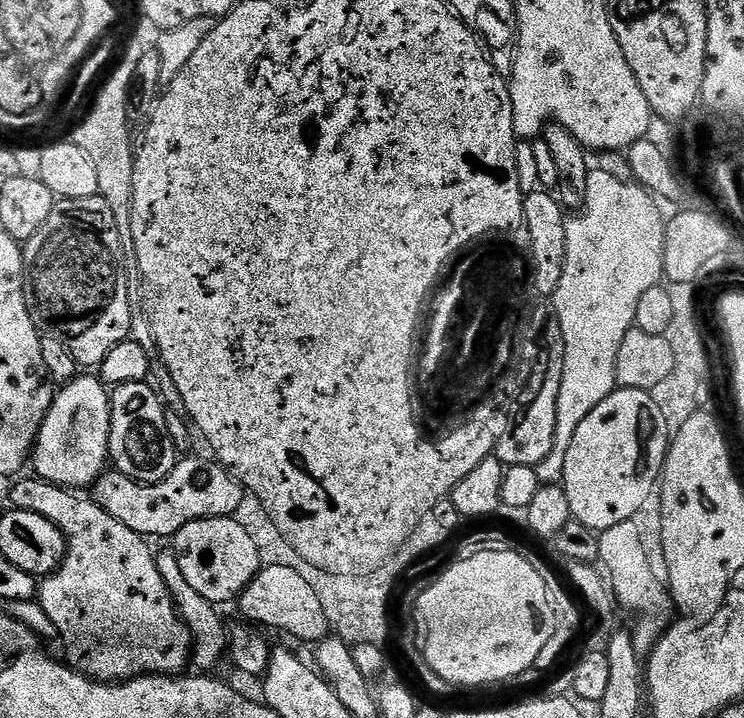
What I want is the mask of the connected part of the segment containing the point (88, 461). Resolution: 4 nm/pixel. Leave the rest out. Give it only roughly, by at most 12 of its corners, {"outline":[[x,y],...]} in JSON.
{"outline":[[79,375],[55,393],[30,457],[69,490],[110,464],[111,395]]}

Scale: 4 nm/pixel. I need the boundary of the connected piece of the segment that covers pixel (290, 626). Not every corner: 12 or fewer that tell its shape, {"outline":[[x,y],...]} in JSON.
{"outline":[[290,566],[261,567],[238,607],[245,621],[319,642],[318,594]]}

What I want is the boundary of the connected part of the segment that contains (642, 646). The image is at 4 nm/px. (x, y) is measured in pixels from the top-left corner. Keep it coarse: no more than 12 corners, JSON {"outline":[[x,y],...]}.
{"outline":[[635,519],[599,533],[619,611],[637,652],[673,619],[669,589],[648,561]]}

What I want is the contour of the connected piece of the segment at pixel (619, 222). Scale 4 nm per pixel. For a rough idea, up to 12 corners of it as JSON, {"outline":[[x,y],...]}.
{"outline":[[589,171],[568,220],[554,447],[616,383],[638,301],[665,279],[666,220],[648,189]]}

